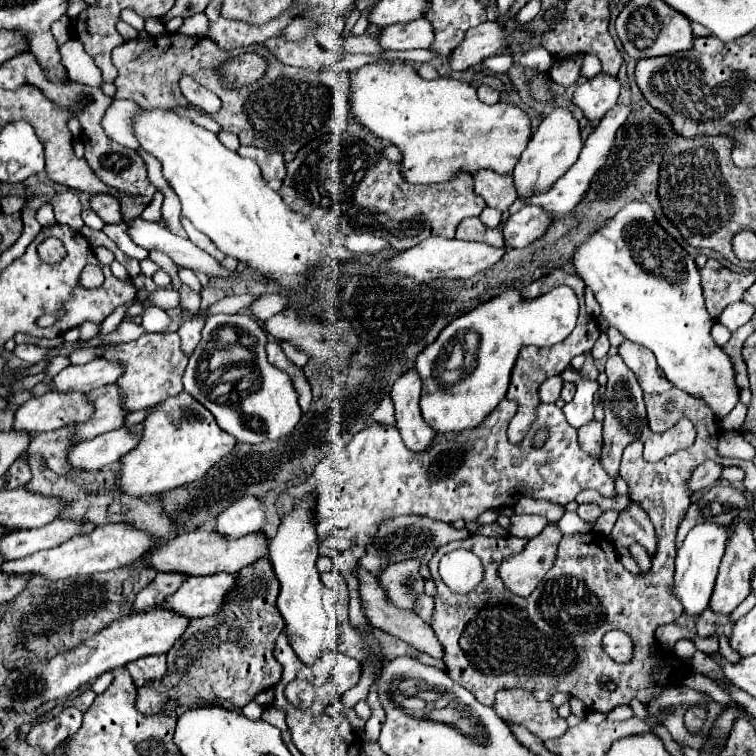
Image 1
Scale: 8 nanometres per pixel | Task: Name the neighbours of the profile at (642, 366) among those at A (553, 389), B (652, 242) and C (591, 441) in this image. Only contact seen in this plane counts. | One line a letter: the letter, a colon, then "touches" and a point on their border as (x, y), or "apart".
A: apart
B: touches (654, 357)
C: apart

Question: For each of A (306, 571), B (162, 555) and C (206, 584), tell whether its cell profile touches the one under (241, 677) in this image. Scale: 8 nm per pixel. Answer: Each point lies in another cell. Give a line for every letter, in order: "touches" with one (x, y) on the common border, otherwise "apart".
A: touches (277, 593)
B: touches (251, 563)
C: touches (224, 602)

